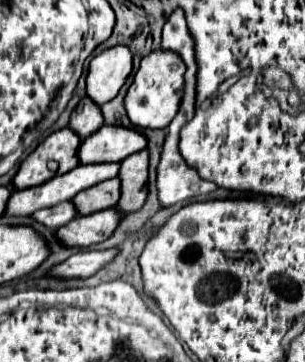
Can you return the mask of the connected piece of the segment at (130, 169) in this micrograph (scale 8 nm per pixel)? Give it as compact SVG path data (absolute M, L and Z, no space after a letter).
M149 149L137 151L121 161L121 199L117 209L125 213L139 211L147 201L147 181L149 181Z

